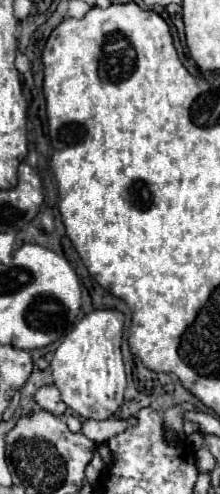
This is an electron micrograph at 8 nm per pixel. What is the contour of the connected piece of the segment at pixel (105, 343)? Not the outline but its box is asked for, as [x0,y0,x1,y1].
[51,310,127,420]

